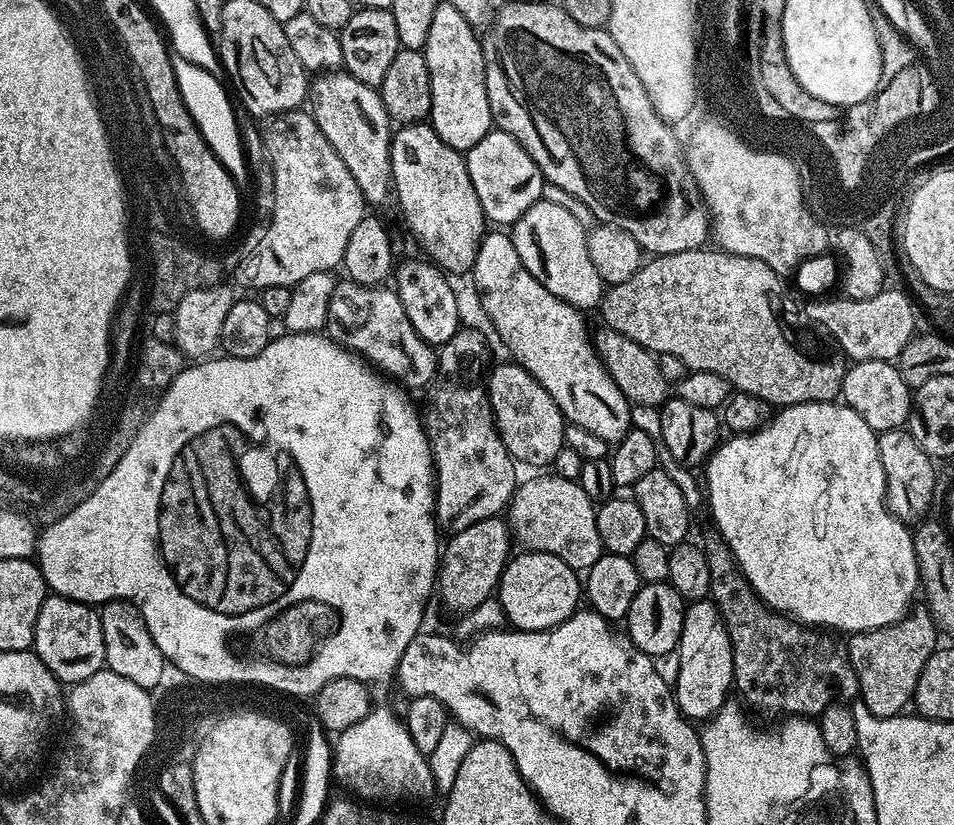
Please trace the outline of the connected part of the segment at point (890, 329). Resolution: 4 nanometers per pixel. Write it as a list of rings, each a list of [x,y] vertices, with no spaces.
[[[889,287],[872,298],[857,300],[812,298],[807,301],[809,303],[808,316],[814,323],[821,324],[836,339],[837,346],[845,352],[843,355],[849,361],[886,360],[892,362],[899,358],[902,350],[912,341],[912,338],[906,338],[906,336],[915,336],[918,332],[915,308],[917,305],[913,297],[907,291],[904,292]]]

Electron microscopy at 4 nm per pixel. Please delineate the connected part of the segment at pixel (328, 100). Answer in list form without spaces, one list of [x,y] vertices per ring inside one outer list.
[[[334,70],[319,77],[314,84],[314,115],[322,134],[334,146],[334,150],[346,162],[350,174],[358,182],[365,201],[369,205],[384,204],[394,196],[392,183],[393,125],[379,91],[349,76],[347,71]]]

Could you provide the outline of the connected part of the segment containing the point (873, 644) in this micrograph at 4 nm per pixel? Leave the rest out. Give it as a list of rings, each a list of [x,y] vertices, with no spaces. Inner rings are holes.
[[[927,610],[909,611],[898,622],[869,632],[854,632],[847,637],[848,661],[858,678],[859,703],[870,710],[872,716],[899,716],[913,703],[918,686],[918,674],[938,647],[938,629]]]

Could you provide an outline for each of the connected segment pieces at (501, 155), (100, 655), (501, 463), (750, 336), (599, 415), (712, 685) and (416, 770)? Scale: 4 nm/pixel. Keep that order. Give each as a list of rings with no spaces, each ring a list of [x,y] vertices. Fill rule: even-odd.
[[[493,130],[478,142],[466,154],[470,182],[474,182],[474,190],[478,194],[478,202],[482,206],[485,217],[496,226],[515,224],[530,206],[545,195],[546,181],[541,165],[526,154],[526,150],[510,134]]]
[[[45,595],[32,642],[36,655],[65,685],[82,682],[105,667],[106,646],[99,611],[91,604],[71,600],[68,596]]]
[[[468,326],[461,327],[460,331],[454,334],[454,338],[450,338],[450,342],[439,345],[437,373],[430,388],[432,397],[423,409],[428,414],[428,421],[432,420],[432,435],[428,437],[428,445],[431,447],[436,444],[436,450],[432,453],[436,489],[436,523],[445,533],[448,531],[448,534],[466,530],[466,526],[479,520],[500,516],[509,507],[512,493],[518,487],[517,465],[510,453],[504,449],[500,431],[496,429],[496,420],[492,416],[487,391],[483,387],[475,388],[472,385],[472,359],[482,355],[483,352],[483,334],[475,332]]]
[[[701,247],[665,256],[653,255],[634,275],[626,278],[626,282],[607,289],[600,304],[604,310],[603,323],[615,332],[626,334],[653,354],[674,354],[684,363],[685,369],[722,374],[735,391],[762,398],[767,404],[787,406],[815,400],[835,401],[844,386],[845,361],[807,356],[784,333],[780,316],[772,305],[784,300],[785,281],[782,277],[758,258],[723,250],[708,251],[707,247]]]
[[[492,230],[480,242],[480,249],[470,273],[476,279],[480,292],[484,295],[484,312],[496,332],[508,343],[513,352],[515,363],[525,368],[534,379],[558,402],[558,406],[566,414],[570,413],[571,423],[582,426],[603,440],[619,442],[632,427],[632,405],[622,394],[622,390],[614,382],[614,378],[596,355],[593,337],[588,336],[588,328],[584,325],[583,311],[577,310],[562,298],[550,294],[526,266],[522,266],[522,258],[518,258],[518,250],[514,250],[511,235],[504,230]]]
[[[705,598],[703,600],[691,601],[684,609],[684,621],[682,622],[682,634],[680,635],[680,643],[678,645],[678,657],[680,656],[680,661],[676,664],[676,684],[674,680],[674,695],[676,698],[676,704],[680,708],[680,715],[687,718],[689,721],[697,722],[707,722],[715,716],[716,711],[722,707],[723,704],[729,699],[728,688],[733,687],[734,681],[732,679],[732,647],[730,646],[730,638],[726,634],[726,626],[724,625],[724,619],[722,614],[716,609],[715,604],[712,603],[711,599]]]
[[[373,707],[365,720],[339,733],[337,740],[334,744],[334,776],[353,792],[349,792],[353,797],[364,802],[377,800],[380,806],[392,806],[388,804],[428,800],[432,792],[437,791],[427,756],[414,746],[414,738],[410,738],[403,719],[390,709]]]

